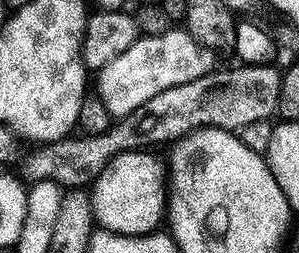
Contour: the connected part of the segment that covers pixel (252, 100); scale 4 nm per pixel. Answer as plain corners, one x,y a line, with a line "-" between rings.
273,63
237,67
226,68
223,72
206,72
195,80
194,77
187,78
183,84
156,94
156,98
148,98
148,102
144,102
132,116
123,116
111,123
102,134
71,134
64,140
43,143
35,147
38,148
35,152
27,151
21,157
17,175
30,184
52,180
66,190
86,188
93,185
108,162
121,152
146,150
154,146
150,144
166,146
202,128
219,128
238,134
244,126
252,126
252,122
270,120
278,110
282,72
274,69

